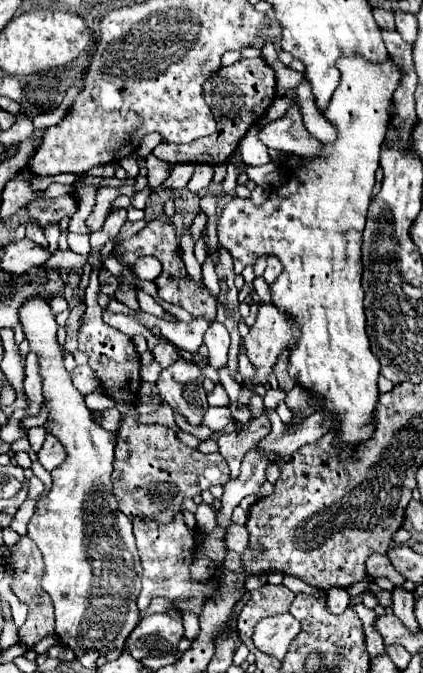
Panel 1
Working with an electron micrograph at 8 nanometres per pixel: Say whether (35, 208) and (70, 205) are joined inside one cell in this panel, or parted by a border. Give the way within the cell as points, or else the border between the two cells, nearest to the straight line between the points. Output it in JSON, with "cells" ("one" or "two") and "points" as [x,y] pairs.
{"cells":"one","points":[[51,205]]}

